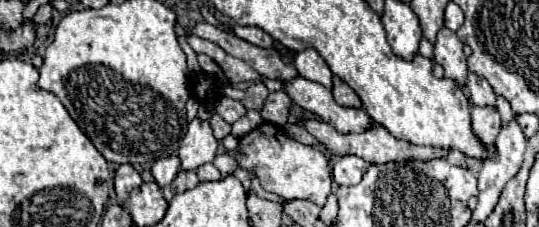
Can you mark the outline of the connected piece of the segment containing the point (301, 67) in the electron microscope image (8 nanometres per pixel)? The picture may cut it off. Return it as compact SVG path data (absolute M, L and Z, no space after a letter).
M307 48L303 52L297 52L293 64L295 64L299 76L303 76L311 82L319 82L325 88L331 88L331 76L333 74L331 74L329 66L325 64L325 60L321 58L321 54L315 48Z

